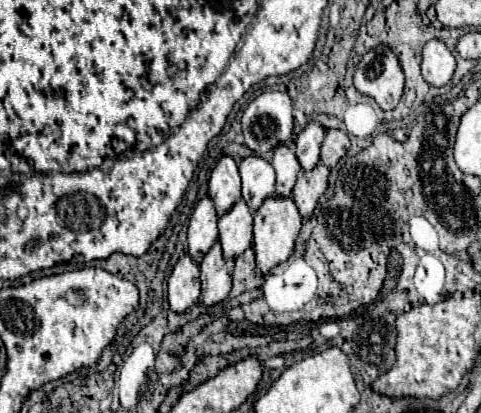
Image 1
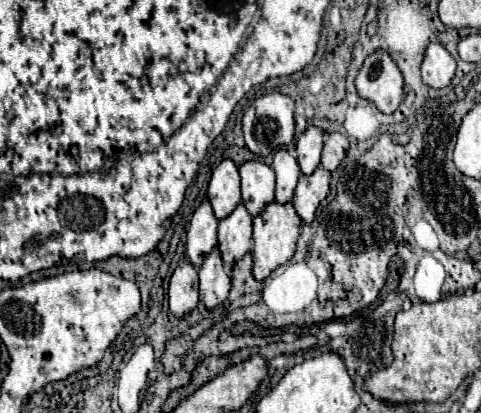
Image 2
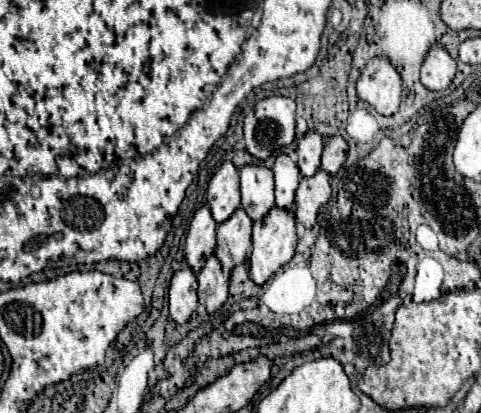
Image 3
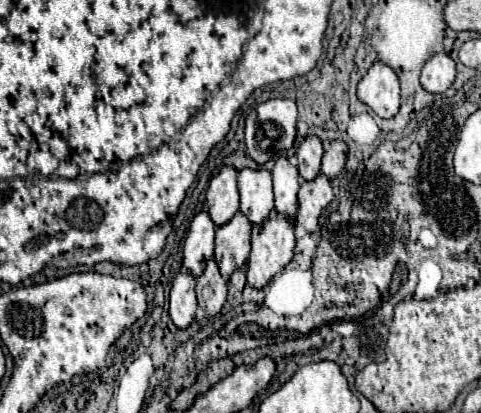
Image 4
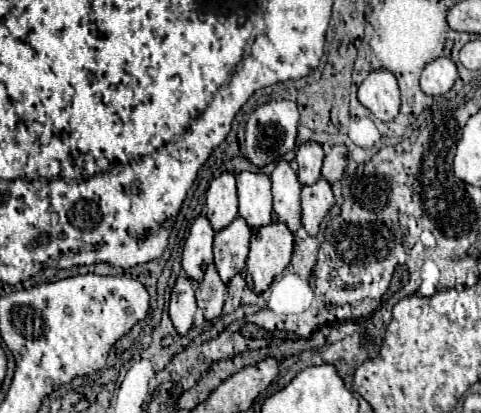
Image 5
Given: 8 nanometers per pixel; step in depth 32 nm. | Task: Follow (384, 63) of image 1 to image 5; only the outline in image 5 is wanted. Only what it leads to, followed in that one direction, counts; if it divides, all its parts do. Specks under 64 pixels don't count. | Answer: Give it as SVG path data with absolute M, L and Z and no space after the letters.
M386 68L372 70L358 86L358 100L384 122L396 118L400 110L400 88L396 76Z

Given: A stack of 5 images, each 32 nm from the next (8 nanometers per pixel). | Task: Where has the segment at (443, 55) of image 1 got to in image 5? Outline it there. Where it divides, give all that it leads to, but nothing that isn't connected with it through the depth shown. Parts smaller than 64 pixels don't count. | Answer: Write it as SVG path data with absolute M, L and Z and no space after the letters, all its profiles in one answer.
M440 56L424 66L420 86L426 94L440 96L440 94L446 94L454 86L456 78L458 78L456 64L450 58Z

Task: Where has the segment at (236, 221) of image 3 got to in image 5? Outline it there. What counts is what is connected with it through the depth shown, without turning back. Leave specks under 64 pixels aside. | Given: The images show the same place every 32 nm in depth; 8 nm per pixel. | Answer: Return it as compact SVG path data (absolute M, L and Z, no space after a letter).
M236 216L232 224L216 232L214 264L224 282L228 282L234 274L244 270L248 246L250 246L250 226L242 216Z

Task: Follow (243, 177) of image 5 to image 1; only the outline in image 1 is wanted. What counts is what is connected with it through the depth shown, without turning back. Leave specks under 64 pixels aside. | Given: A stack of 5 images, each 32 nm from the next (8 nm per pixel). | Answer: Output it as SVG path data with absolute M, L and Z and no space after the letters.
M258 154L242 158L238 166L242 176L242 198L256 210L264 198L274 194L274 168Z

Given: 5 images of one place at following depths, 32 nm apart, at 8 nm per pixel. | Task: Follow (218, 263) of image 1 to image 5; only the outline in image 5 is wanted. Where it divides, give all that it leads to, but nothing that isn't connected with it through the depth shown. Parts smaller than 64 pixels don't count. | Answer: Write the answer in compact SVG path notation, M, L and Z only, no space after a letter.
M208 264L204 278L198 282L198 288L194 292L196 292L198 308L204 310L206 320L220 316L224 300L226 300L226 284L220 280L214 264Z

